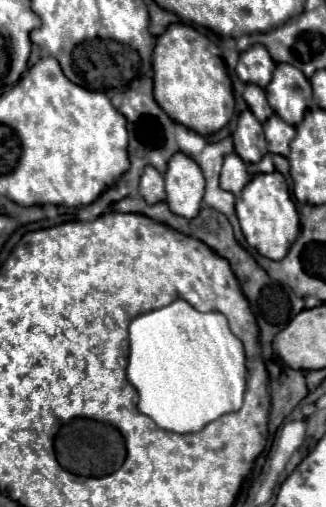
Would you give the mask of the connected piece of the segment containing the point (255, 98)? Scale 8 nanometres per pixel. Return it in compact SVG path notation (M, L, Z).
M246 84L246 92L244 92L244 100L248 104L248 108L252 110L252 114L260 120L260 122L266 122L274 110L270 108L268 100L266 100L266 94L262 88L258 88L256 84Z

